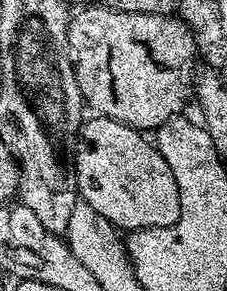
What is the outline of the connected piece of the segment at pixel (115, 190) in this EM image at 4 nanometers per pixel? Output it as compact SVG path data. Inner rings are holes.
M91 115L85 121L84 132L85 128L90 144L80 145L78 153L72 156L72 171L81 203L92 206L96 214L108 218L119 230L171 228L182 213L180 194L176 178L157 147L151 141L149 144L139 129L107 116Z

